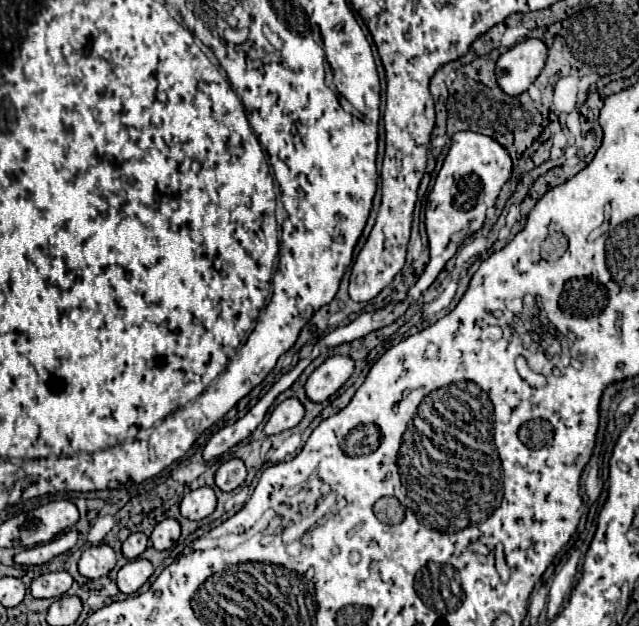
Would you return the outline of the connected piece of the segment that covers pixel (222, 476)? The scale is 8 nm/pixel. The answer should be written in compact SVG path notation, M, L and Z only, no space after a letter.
M231 458L231 460L223 462L223 464L219 466L219 470L215 472L215 484L217 484L221 490L231 492L231 490L235 490L237 486L243 484L245 476L247 476L247 470L245 470L243 460Z

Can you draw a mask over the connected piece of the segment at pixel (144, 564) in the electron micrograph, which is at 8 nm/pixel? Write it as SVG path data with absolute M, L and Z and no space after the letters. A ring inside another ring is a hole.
M143 558L129 560L119 572L117 572L117 586L123 594L137 592L153 574L153 564Z

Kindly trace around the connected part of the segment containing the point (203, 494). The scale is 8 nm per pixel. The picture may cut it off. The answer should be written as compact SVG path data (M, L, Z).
M209 486L191 490L181 500L181 516L189 520L207 518L215 510L215 492Z

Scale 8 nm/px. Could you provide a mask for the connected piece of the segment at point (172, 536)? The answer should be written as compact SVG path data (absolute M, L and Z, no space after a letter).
M167 518L163 522L159 522L153 532L151 532L151 542L157 550L169 550L177 538L181 534L181 528L179 528L179 522L175 518Z

